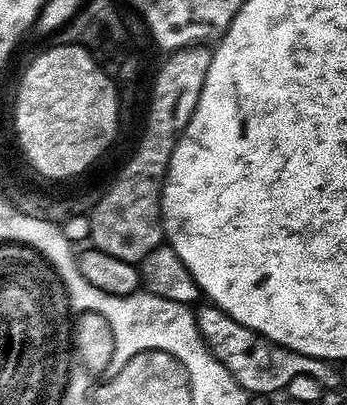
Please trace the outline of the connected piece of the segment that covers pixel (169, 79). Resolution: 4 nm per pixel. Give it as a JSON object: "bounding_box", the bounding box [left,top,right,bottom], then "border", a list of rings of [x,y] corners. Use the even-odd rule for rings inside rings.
{"bounding_box":[90,45,212,264],"border":[[[207,45],[189,46],[186,50],[173,50],[165,58],[168,59],[161,64],[160,71],[152,82],[152,99],[148,102],[148,119],[144,122],[144,135],[141,136],[136,151],[129,156],[128,163],[121,168],[120,175],[113,180],[112,187],[94,202],[90,210],[91,245],[102,252],[110,252],[110,256],[118,256],[118,260],[137,264],[165,241],[164,225],[160,215],[164,177],[168,171],[170,156],[174,152],[174,144],[177,138],[182,136],[190,116],[194,116],[198,96],[202,96],[202,84],[206,84],[206,72],[210,68],[212,50]]]}

